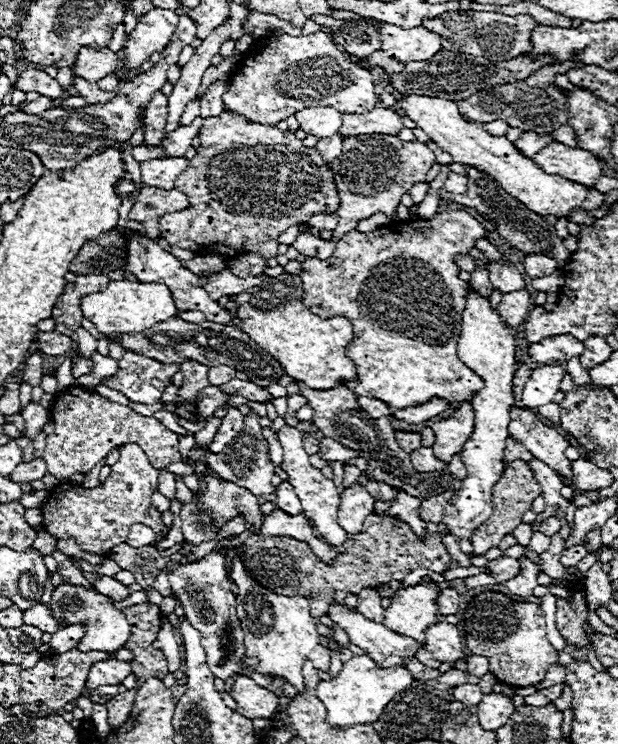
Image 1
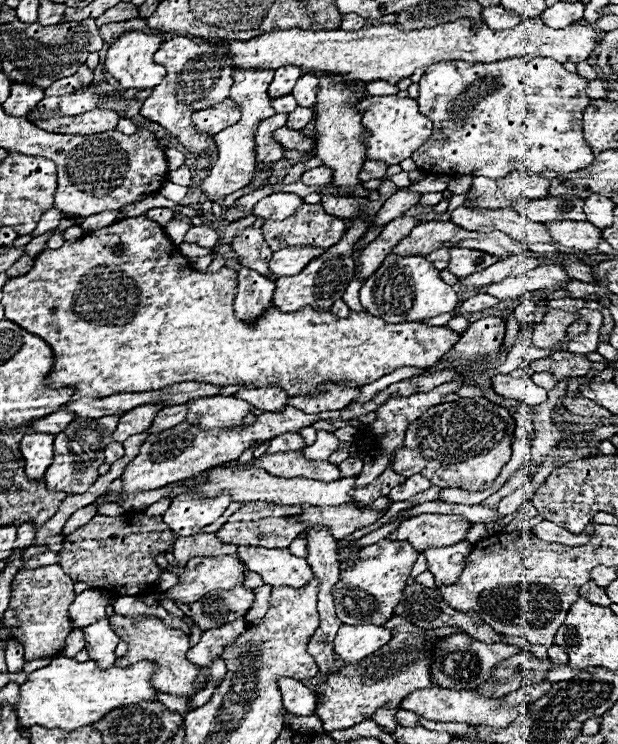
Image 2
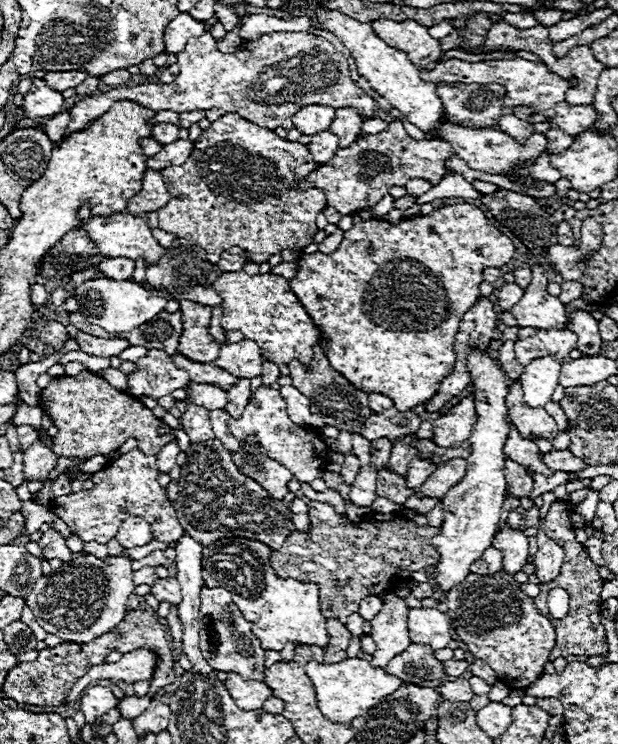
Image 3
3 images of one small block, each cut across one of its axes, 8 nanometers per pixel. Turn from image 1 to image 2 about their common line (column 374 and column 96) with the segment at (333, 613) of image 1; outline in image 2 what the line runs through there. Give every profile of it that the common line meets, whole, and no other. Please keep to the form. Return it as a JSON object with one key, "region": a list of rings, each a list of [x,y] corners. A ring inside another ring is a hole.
{"region":[[[106,620],[94,622],[84,628],[86,636],[86,650],[90,654],[90,660],[96,660],[102,670],[114,666],[114,648],[120,642],[114,630],[108,626]]]}

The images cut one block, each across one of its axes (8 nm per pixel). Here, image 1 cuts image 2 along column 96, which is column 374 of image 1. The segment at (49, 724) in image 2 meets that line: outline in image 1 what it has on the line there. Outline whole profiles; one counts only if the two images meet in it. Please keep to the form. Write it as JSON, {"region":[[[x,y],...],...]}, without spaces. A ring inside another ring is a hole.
{"region":[[[354,656],[344,662],[340,674],[332,680],[320,680],[316,686],[318,698],[322,698],[326,706],[326,720],[332,726],[354,726],[354,724],[372,724],[380,718],[384,706],[406,686],[414,682],[412,674],[406,668],[382,670],[368,656]]]}

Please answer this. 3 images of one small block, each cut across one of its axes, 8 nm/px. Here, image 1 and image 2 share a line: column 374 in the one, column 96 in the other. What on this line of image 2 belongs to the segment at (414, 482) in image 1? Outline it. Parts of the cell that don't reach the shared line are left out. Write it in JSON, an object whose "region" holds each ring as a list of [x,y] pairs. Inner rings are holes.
{"region":[[[106,416],[100,420],[82,420],[70,422],[66,430],[56,434],[54,440],[54,462],[46,472],[46,486],[52,492],[66,492],[66,494],[84,494],[96,480],[98,480],[98,466],[104,464],[104,456],[96,456],[98,452],[108,446],[112,440],[110,434],[116,430],[120,416]]]}

